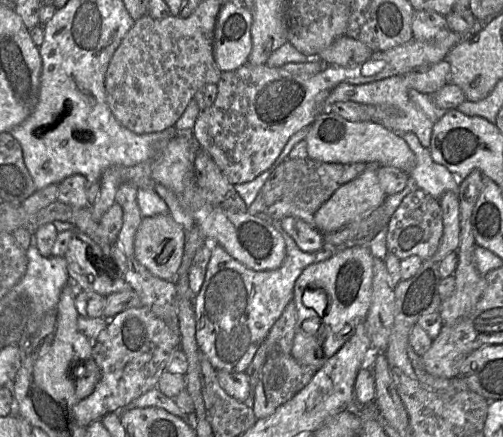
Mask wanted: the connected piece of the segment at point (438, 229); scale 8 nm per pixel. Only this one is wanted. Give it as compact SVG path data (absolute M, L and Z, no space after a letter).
M415 189L402 200L387 224L386 247L400 261L412 255L422 260L431 258L443 234L443 216L439 200L421 189Z

